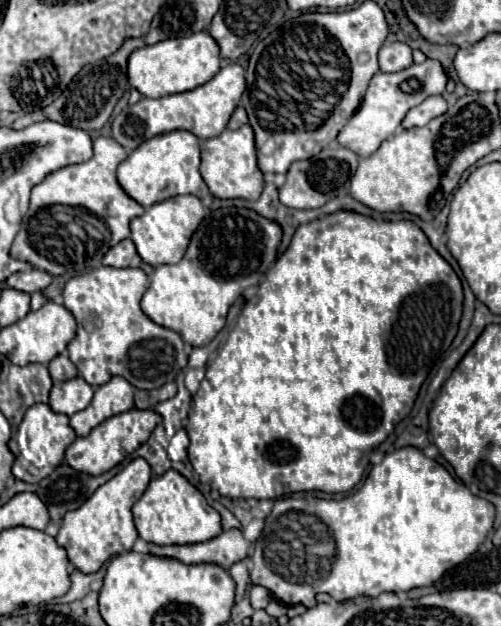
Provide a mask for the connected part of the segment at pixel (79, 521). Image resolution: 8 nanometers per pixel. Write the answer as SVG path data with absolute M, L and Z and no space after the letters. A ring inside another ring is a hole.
M135 458L117 476L97 488L97 492L81 508L65 514L55 540L67 550L71 564L75 564L81 572L91 574L97 572L113 554L117 556L133 548L137 540L137 528L133 524L131 506L141 498L149 482L151 466L143 458Z

